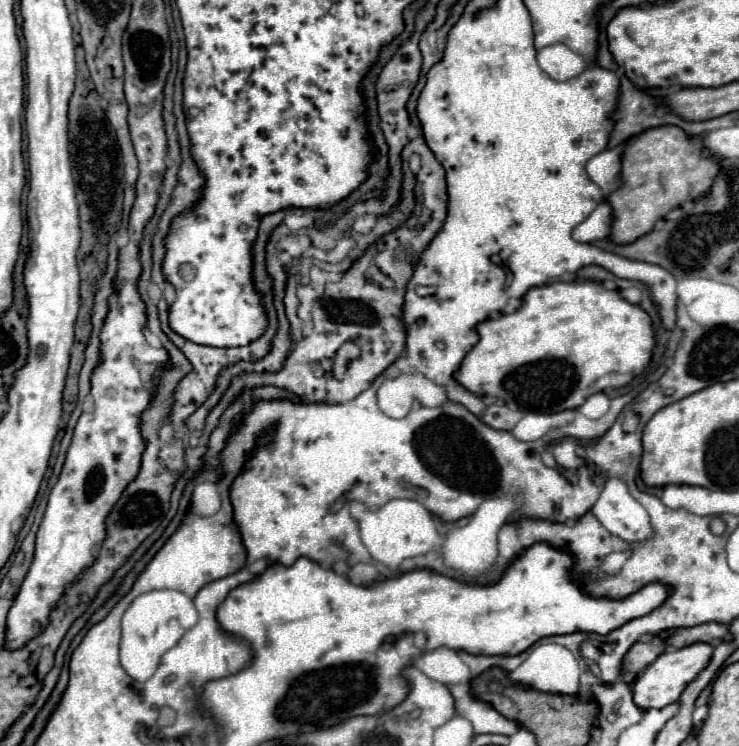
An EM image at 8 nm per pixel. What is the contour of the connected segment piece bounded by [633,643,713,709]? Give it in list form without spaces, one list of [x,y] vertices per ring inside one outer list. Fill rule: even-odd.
[[[693,643],[681,649],[671,649],[661,653],[645,671],[641,671],[635,677],[633,683],[633,699],[635,705],[641,709],[659,709],[665,707],[669,703],[675,703],[685,685],[689,685],[689,681],[693,681],[693,677],[697,677],[697,673],[701,673],[701,669],[705,669],[705,665],[709,665],[709,653],[713,653],[713,645],[709,643]]]

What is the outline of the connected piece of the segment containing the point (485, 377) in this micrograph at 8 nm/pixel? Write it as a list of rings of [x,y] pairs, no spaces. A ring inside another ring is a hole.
[[[557,281],[557,283],[545,285],[545,287],[533,287],[523,297],[523,305],[515,313],[507,313],[507,315],[501,315],[497,319],[487,319],[487,321],[477,325],[477,331],[479,331],[479,343],[467,353],[459,371],[455,373],[455,379],[463,387],[467,387],[469,391],[473,391],[477,395],[503,399],[507,403],[507,407],[511,407],[511,409],[539,411],[539,413],[557,413],[557,411],[565,411],[565,409],[577,409],[593,393],[599,393],[603,389],[625,387],[627,383],[631,383],[637,375],[641,375],[649,367],[651,355],[653,355],[653,349],[655,349],[655,331],[653,331],[653,321],[651,321],[649,313],[643,311],[639,305],[633,305],[627,299],[623,299],[617,291],[605,289],[603,283],[599,283],[599,281],[571,281],[571,283]]]

